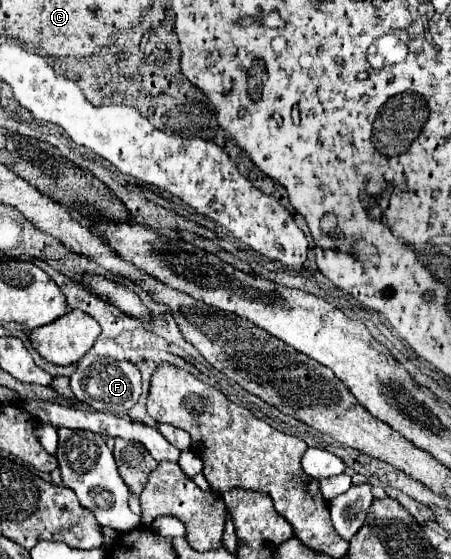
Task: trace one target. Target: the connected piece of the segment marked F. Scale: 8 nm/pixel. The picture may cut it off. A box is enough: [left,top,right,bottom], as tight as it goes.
[70,354,140,416]

